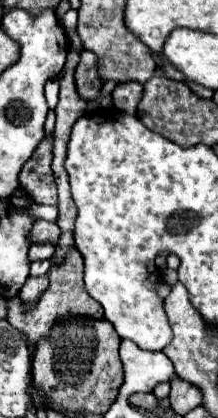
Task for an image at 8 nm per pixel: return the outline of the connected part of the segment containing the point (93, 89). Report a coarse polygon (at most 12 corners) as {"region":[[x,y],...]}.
{"region":[[81,51],[75,69],[75,87],[85,101],[97,97],[97,57]]}

